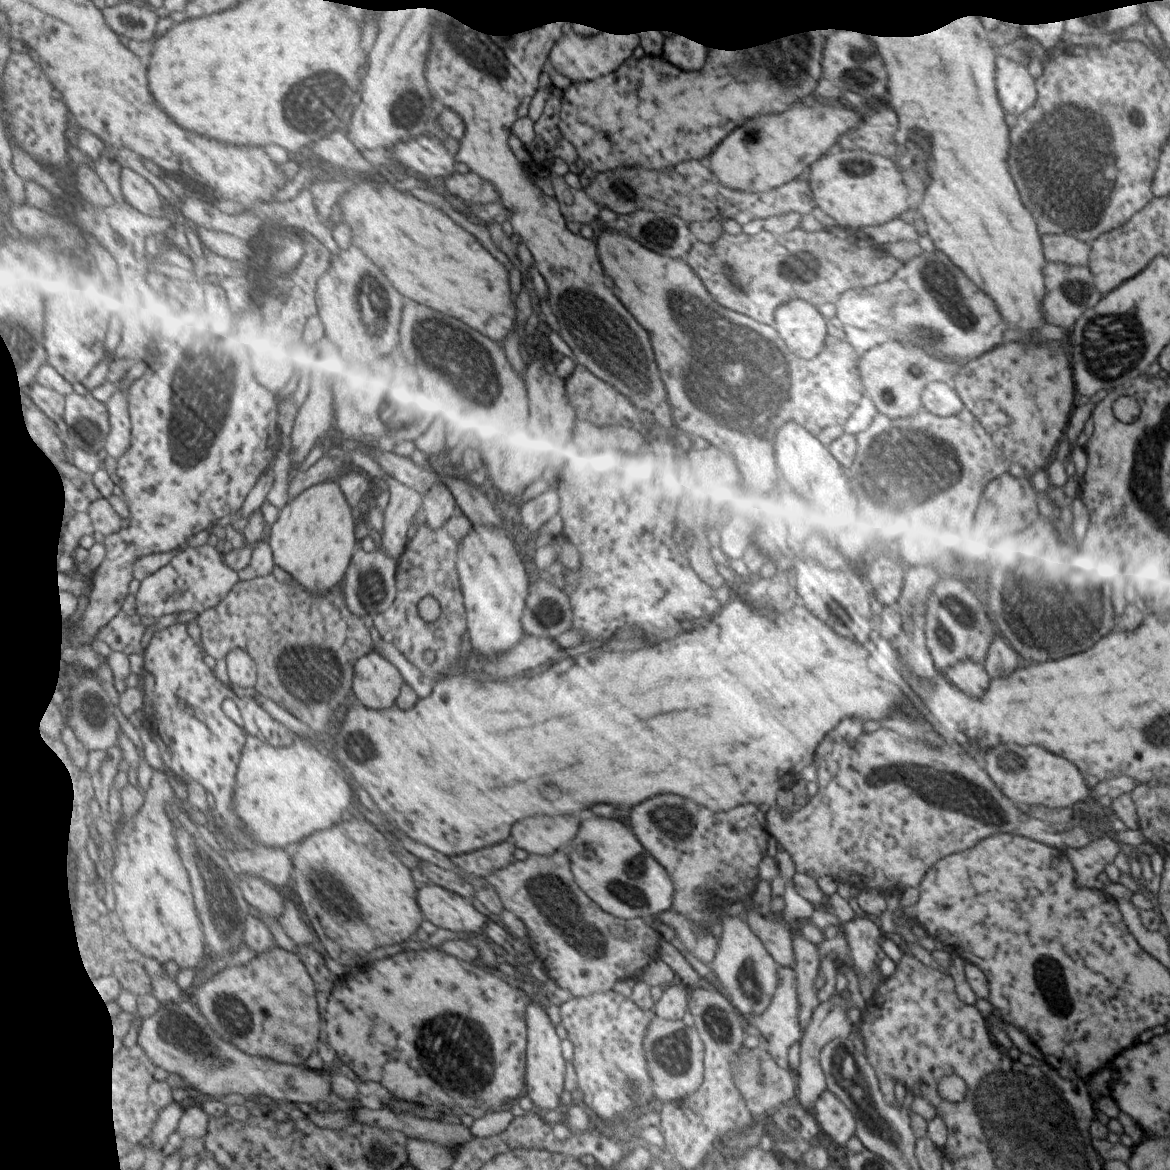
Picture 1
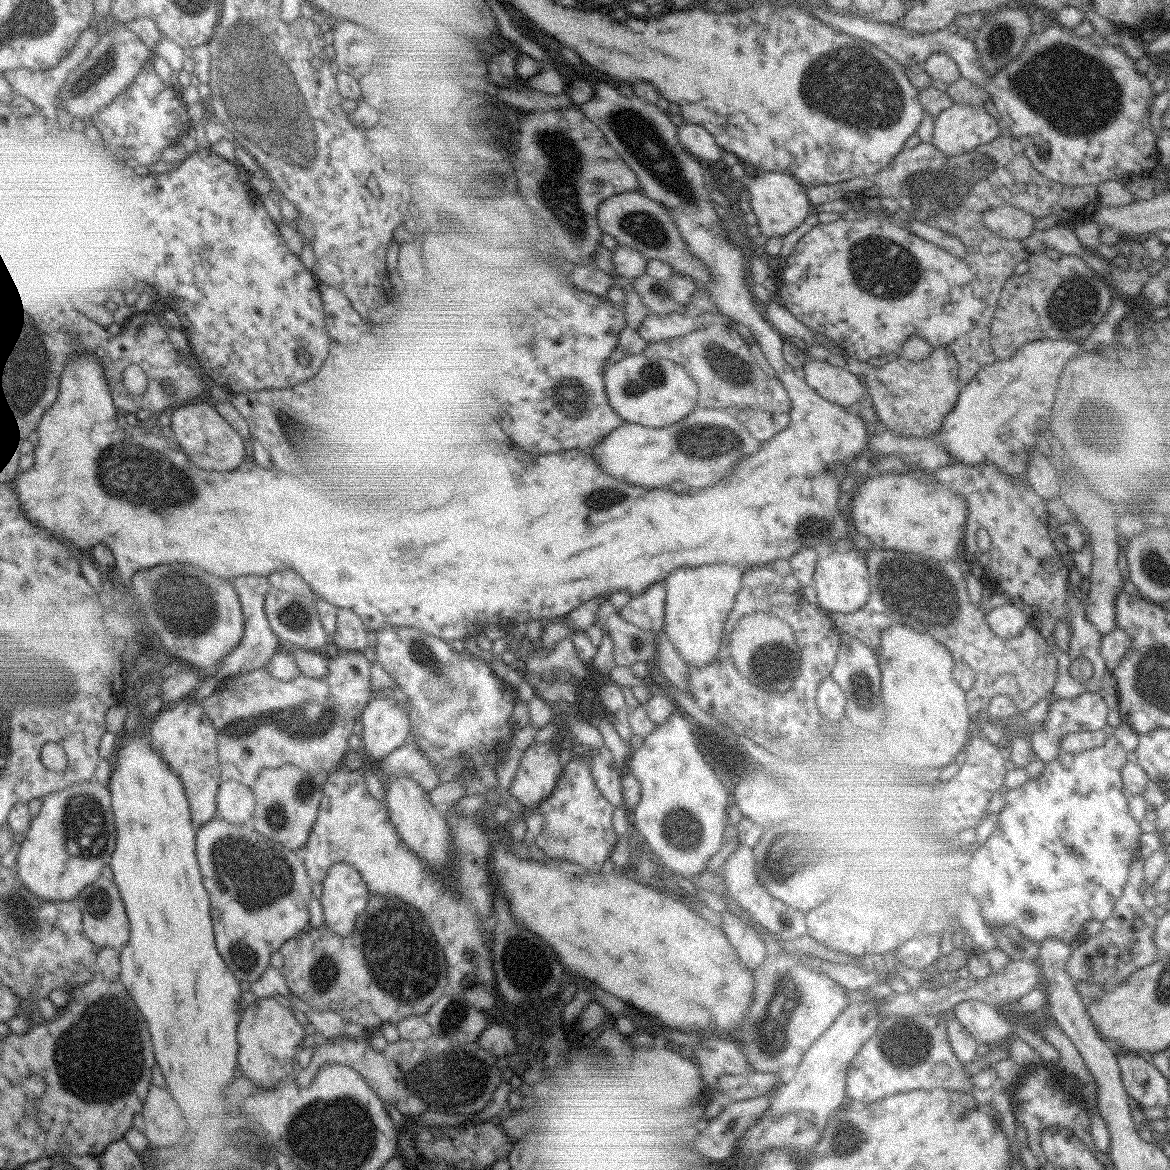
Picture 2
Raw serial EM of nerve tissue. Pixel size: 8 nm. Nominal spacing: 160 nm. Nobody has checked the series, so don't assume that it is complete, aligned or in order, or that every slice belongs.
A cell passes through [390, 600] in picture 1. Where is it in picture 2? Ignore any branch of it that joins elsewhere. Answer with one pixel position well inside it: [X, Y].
[856, 673]

